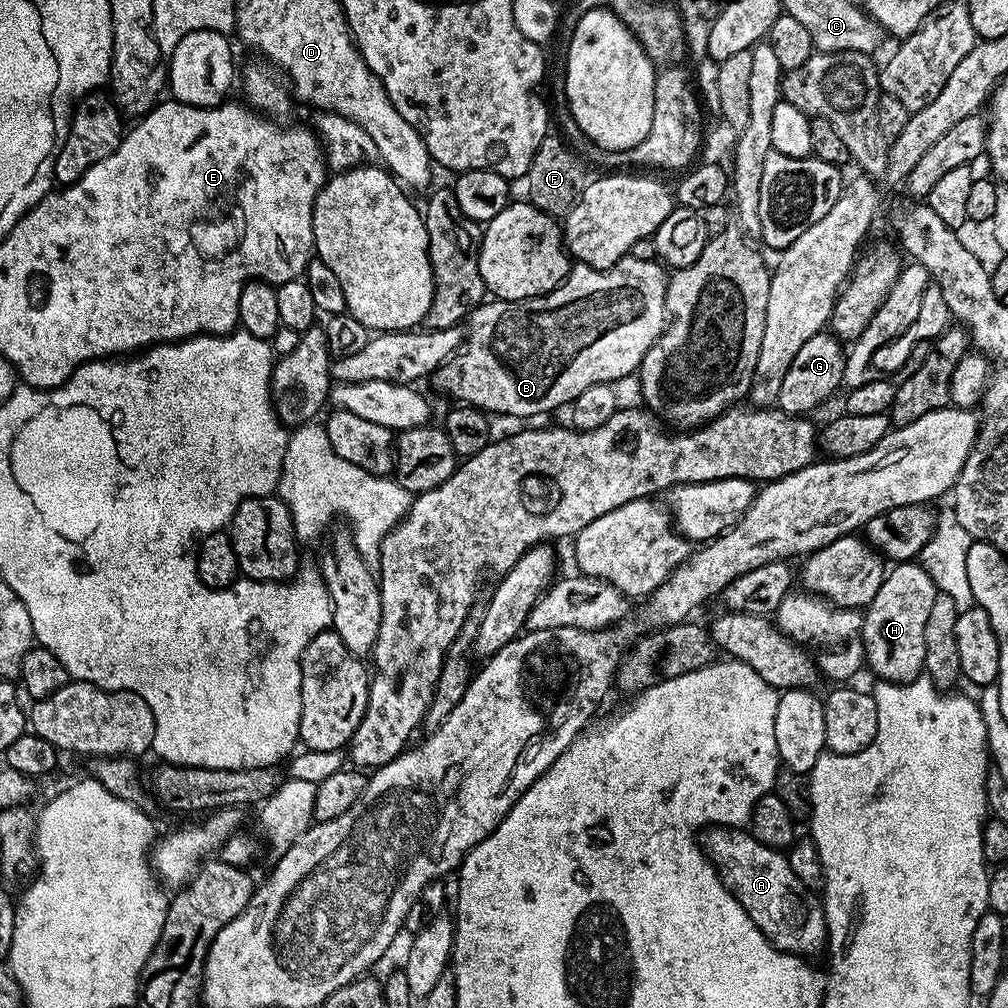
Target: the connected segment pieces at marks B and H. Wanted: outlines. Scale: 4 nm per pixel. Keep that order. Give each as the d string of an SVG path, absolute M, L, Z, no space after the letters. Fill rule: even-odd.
M631 254L624 257L609 268L591 268L589 264L579 262L571 265L566 279L559 284L554 290L550 290L544 296L535 296L529 300L497 300L489 299L487 302L480 304L474 309L471 316L466 321L466 335L463 345L455 356L451 356L438 371L433 372L430 377L430 383L440 392L445 392L448 396L453 396L453 401L470 408L479 408L485 414L497 412L500 416L540 416L543 412L552 412L555 408L571 405L582 390L591 384L612 384L620 380L623 376L628 376L639 369L642 358L650 346L660 336L666 327L666 309L664 299L668 289L669 273L666 271L663 263L656 260L639 260Z
M896 562L887 569L878 594L863 609L864 658L867 667L881 681L909 684L924 672L927 614L938 593L936 583L919 562Z

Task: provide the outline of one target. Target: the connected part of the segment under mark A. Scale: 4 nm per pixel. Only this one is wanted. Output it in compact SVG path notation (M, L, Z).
M712 826L707 829L703 837L702 847L711 860L712 865L716 867L716 872L720 875L720 881L728 887L734 894L736 901L746 910L746 914L762 930L762 934L779 952L788 952L792 956L802 956L813 958L825 951L826 941L828 939L828 923L824 921L824 906L819 895L814 894L813 889L807 888L790 870L790 862L783 851L762 846L752 837L751 831L733 830L731 828L721 828Z

